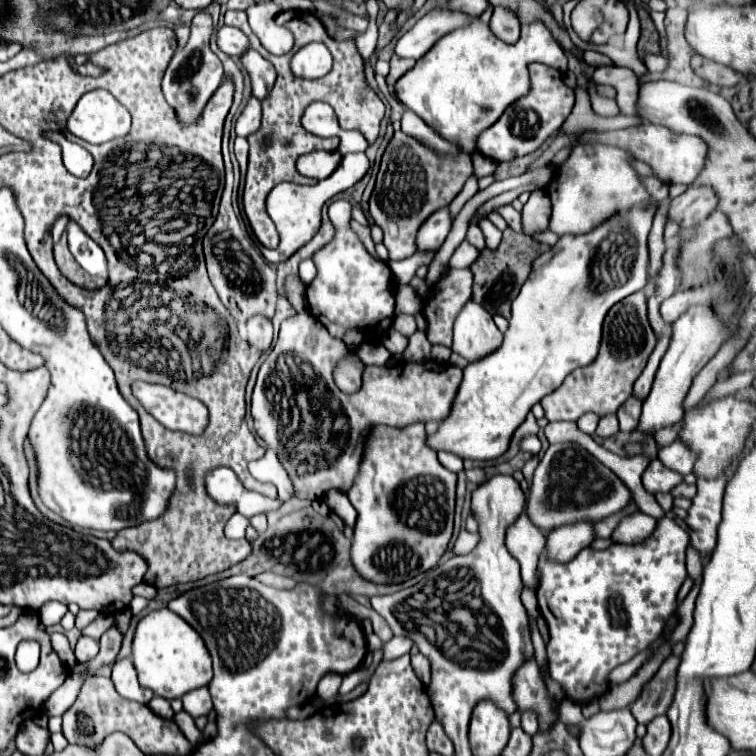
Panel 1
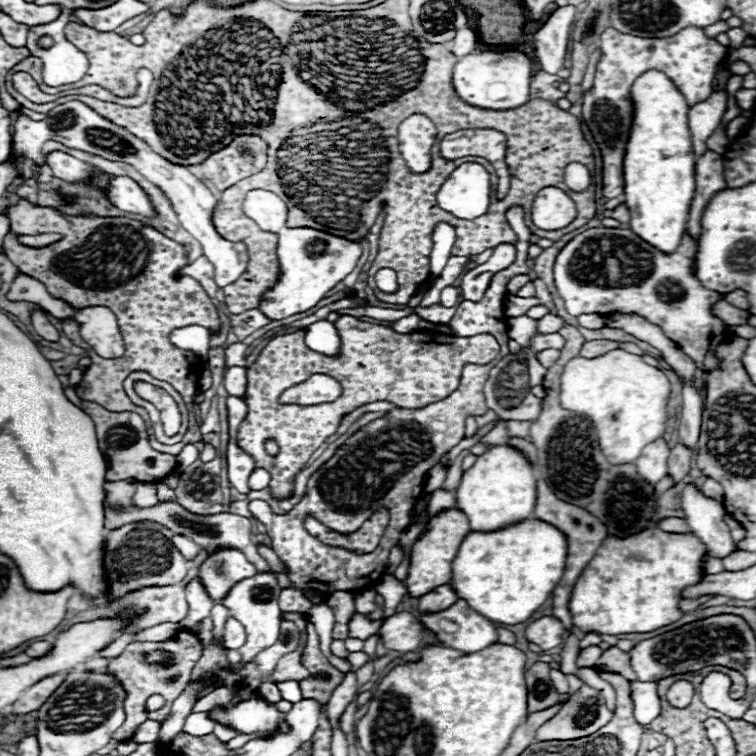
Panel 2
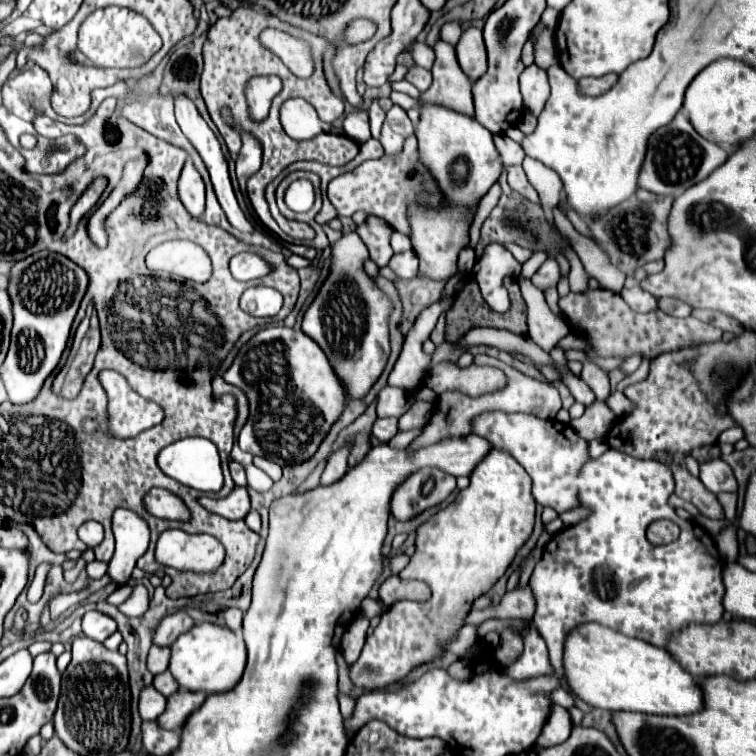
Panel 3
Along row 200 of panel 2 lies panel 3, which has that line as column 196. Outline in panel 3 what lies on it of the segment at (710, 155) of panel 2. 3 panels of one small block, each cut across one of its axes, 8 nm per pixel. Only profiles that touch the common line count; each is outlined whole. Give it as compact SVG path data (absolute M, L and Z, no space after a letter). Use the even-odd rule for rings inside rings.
M178 688L172 696L168 696L166 702L166 710L162 712L162 716L156 720L158 726L164 730L174 730L180 732L180 728L184 726L186 718L198 710L202 706L202 702L206 700L206 692L188 692L184 688Z

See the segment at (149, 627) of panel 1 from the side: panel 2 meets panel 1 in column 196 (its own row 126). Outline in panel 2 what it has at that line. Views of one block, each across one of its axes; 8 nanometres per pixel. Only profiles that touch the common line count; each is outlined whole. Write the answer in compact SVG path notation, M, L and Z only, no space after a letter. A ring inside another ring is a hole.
M644 72L632 88L634 100L634 124L630 132L630 144L626 146L624 156L624 202L630 210L630 230L638 234L642 240L652 244L664 254L676 252L682 236L688 228L688 212L694 196L696 180L694 180L694 152L692 138L688 128L688 106L684 96L674 88L672 80L664 76L664 72Z

